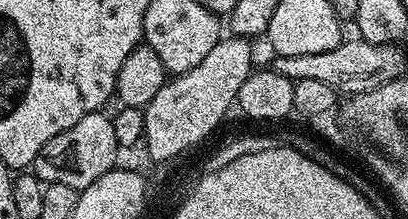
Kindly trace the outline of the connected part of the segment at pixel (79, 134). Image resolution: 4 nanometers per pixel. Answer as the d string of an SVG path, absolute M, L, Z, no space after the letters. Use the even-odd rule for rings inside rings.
M104 112L87 114L78 120L78 124L74 124L74 128L66 128L66 132L54 136L54 140L50 140L46 148L38 152L34 173L45 184L66 184L79 192L117 165L116 153L118 147L111 117Z

